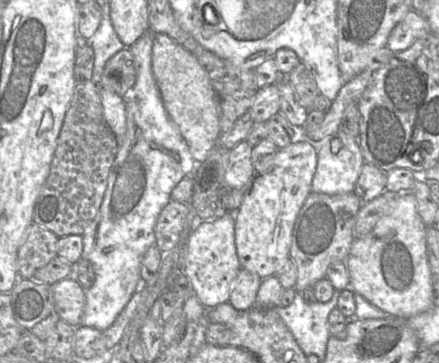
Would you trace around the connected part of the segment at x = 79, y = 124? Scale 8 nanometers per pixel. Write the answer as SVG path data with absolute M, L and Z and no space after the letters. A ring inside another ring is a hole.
M92 81L78 83L68 106L50 173L33 212L36 223L56 236L83 235L96 216L108 185L118 143L107 126L100 98L100 86Z

